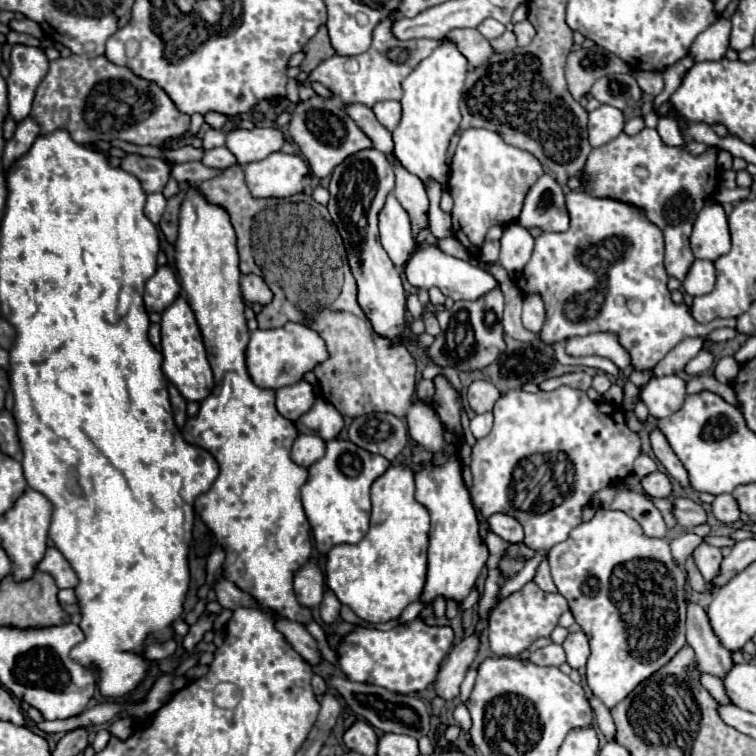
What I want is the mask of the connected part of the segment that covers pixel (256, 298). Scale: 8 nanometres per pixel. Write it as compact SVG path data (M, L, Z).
M242 275L240 287L242 287L242 295L248 303L268 305L274 299L270 287L258 275Z

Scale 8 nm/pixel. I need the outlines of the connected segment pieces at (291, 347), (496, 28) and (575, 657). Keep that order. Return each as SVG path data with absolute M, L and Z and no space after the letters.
M286 323L284 327L270 329L270 331L256 329L250 335L250 343L246 349L246 363L252 381L272 391L302 381L308 371L314 371L314 367L326 361L328 357L330 355L324 339L314 329L300 323Z
M484 19L476 29L478 29L486 39L496 39L496 37L500 37L500 35L506 31L506 27L504 27L502 23L498 23L496 19Z
M580 631L580 633L570 633L564 643L562 643L564 651L566 651L566 657L568 657L568 665L570 667L584 667L588 657L590 657L590 645L588 645L588 639L586 635Z

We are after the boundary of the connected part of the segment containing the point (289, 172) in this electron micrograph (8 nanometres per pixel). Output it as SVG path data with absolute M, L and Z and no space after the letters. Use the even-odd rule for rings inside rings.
M276 151L262 161L244 167L246 185L254 197L290 197L310 187L312 175L300 155Z

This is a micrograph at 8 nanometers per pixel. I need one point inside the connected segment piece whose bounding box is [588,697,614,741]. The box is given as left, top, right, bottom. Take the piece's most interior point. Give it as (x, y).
(604, 722)

